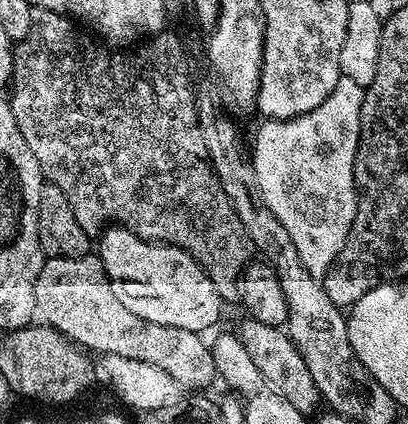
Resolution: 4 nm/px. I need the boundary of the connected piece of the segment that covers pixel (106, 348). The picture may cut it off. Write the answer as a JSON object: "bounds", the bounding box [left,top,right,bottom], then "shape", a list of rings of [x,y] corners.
{"bounds":[35,255,217,390],"shape":[[[100,255],[48,257],[35,282],[35,302],[44,323],[90,353],[110,352],[119,354],[119,358],[151,362],[151,366],[159,366],[159,370],[171,374],[185,390],[205,390],[201,388],[207,387],[217,376],[213,349],[206,341],[205,344],[201,341],[204,339],[198,333],[147,322],[139,318],[139,314],[131,314],[131,310],[115,298]]]}

